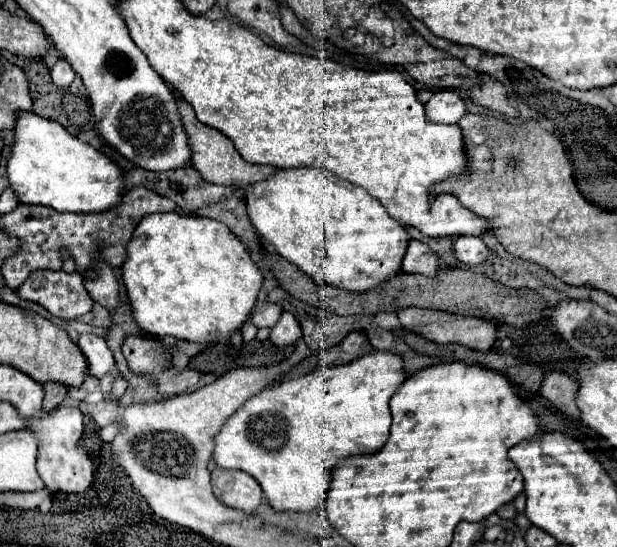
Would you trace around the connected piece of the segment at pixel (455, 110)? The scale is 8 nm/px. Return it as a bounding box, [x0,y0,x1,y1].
[426,89,466,123]

